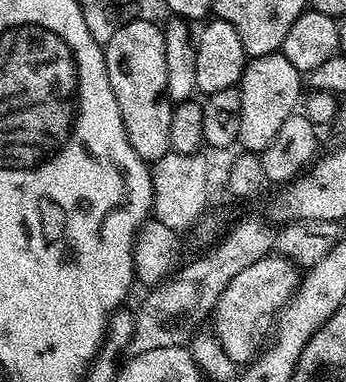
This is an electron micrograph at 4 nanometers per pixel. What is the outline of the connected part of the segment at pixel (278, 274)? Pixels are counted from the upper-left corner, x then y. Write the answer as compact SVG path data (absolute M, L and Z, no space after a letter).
M276 254L263 257L259 262L247 266L247 270L235 274L235 278L231 278L215 309L215 335L223 350L227 350L227 358L231 358L233 364L244 366L264 349L275 327L277 313L293 297L298 283L297 265Z

